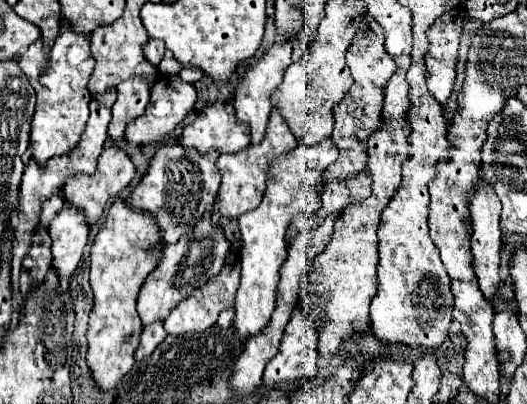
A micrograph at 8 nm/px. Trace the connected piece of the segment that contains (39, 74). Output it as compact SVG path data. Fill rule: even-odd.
M61 26L61 32L45 54L43 40L35 40L29 50L19 58L21 70L27 74L31 86L37 94L35 116L31 124L31 154L37 162L47 162L57 154L69 152L81 138L85 122L89 118L89 100L87 90L89 76L95 66L95 58L89 50L89 34L75 34L69 26Z

